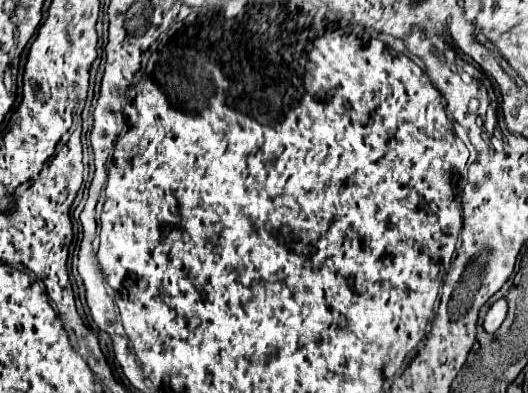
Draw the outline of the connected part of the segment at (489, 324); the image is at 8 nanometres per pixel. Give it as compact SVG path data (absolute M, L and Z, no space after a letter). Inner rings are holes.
M506 299L496 301L496 303L490 307L490 311L486 313L486 317L484 317L484 331L486 331L486 333L496 333L498 327L502 325L502 321L506 319L506 311L508 311Z

